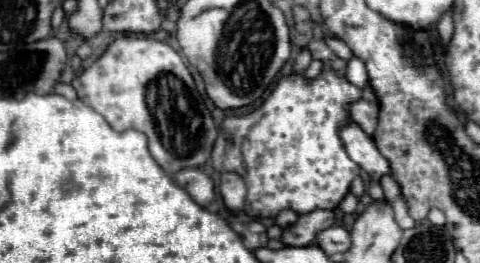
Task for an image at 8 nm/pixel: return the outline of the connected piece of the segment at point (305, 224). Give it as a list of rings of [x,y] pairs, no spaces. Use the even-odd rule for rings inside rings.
[[[314,210],[312,214],[304,214],[296,224],[284,228],[282,242],[286,246],[310,246],[318,232],[336,224],[336,214],[332,210]]]

